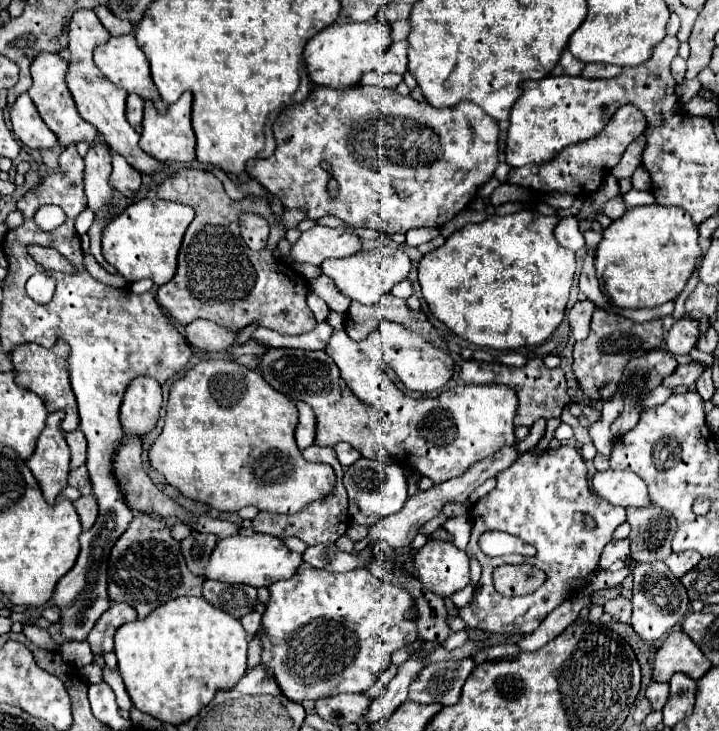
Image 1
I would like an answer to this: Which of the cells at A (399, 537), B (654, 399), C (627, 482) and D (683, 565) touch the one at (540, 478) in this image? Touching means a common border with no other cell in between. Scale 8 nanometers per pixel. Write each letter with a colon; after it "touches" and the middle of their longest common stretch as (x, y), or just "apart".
A: touches (509, 467)
B: apart
C: touches (605, 498)
D: apart

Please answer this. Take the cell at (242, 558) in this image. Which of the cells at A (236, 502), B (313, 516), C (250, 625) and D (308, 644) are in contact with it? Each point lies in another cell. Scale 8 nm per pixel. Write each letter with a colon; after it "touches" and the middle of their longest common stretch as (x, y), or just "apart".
A: apart
B: touches (270, 534)
C: apart
D: touches (283, 579)

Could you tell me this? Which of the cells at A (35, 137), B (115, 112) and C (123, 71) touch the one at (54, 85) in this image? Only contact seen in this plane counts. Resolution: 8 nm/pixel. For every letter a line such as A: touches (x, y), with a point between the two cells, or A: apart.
A: touches (42, 118)
B: touches (75, 103)
C: apart

